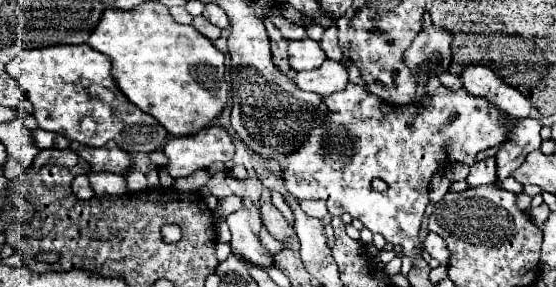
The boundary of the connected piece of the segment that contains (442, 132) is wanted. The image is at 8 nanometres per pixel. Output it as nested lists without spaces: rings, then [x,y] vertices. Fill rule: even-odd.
[[[349,83],[343,91],[337,91],[323,99],[329,109],[327,121],[313,127],[307,135],[307,141],[297,151],[285,155],[279,161],[281,179],[287,191],[299,201],[321,199],[327,203],[327,211],[333,217],[349,213],[353,219],[359,219],[369,231],[381,233],[385,241],[401,245],[403,253],[411,261],[415,261],[423,251],[419,243],[419,227],[427,207],[431,177],[439,169],[451,167],[451,163],[463,163],[471,167],[475,165],[477,153],[491,149],[507,139],[507,121],[501,119],[501,111],[485,97],[469,97],[471,95],[465,89],[449,91],[447,87],[439,87],[427,103],[391,105],[369,93],[365,87]],[[451,111],[457,111],[457,119],[449,123]],[[373,179],[383,179],[389,187],[387,193],[373,191]]]

